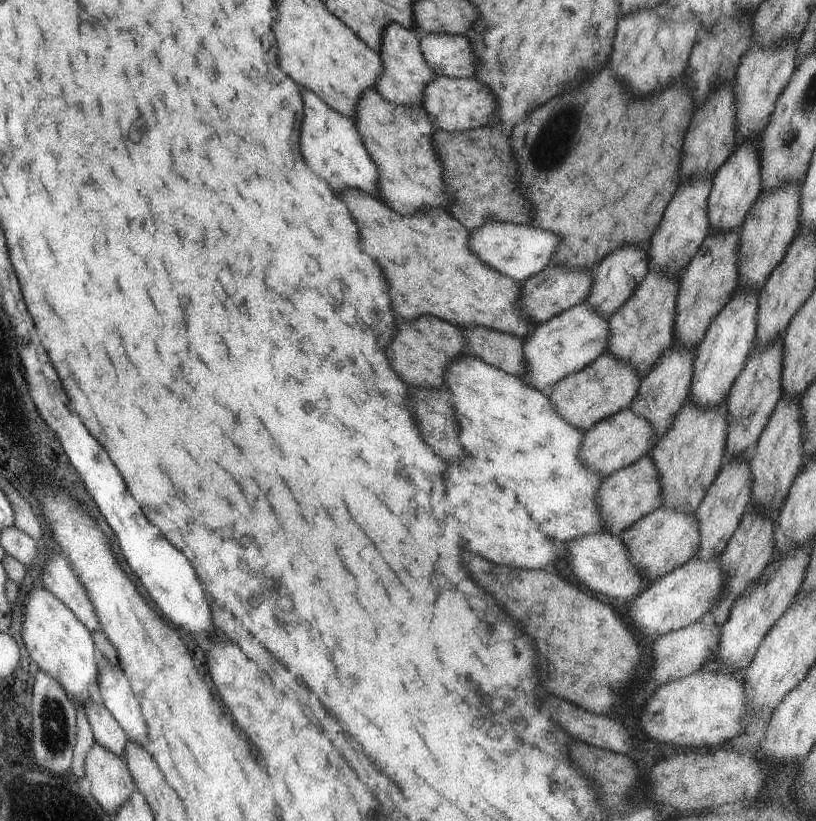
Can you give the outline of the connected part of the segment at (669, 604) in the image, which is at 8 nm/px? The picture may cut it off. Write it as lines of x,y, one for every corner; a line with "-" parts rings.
693,557
649,583
649,586
626,602
628,615
639,634
652,640
656,636
685,628
704,618
708,608
718,599
723,581
723,572
717,557
708,561

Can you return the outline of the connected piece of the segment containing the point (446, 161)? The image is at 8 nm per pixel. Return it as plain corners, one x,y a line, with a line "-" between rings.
489,125
462,131
444,131
434,128
430,141
436,158
441,164
445,196
449,198
444,204
445,210
468,231
490,222
530,224
530,205
525,198
519,198
520,195
515,188
518,174
516,161
511,155
509,136
505,137
499,129
490,128

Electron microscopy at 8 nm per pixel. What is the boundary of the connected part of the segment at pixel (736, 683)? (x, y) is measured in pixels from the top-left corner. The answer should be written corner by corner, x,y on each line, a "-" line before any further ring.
699,668
694,673
659,685
643,706
638,723
644,734
657,742
696,750
713,749
744,732
740,720
745,713
742,681
730,673
703,672

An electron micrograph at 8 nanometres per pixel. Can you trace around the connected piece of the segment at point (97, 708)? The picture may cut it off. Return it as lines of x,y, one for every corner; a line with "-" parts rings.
97,696
85,702
84,712
88,724
91,726
95,744
103,746
113,756
123,759
125,744
128,742
127,736
115,722
115,718
109,714
109,710
98,701

